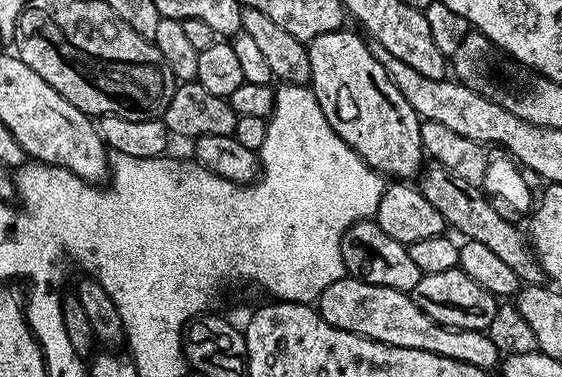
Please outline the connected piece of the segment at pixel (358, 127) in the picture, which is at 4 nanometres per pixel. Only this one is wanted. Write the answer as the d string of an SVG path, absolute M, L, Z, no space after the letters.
M348 31L318 34L318 38L307 41L312 93L318 98L318 106L322 106L322 114L326 114L326 122L330 122L330 126L338 134L338 138L346 142L346 146L354 149L381 176L395 178L400 182L411 181L419 177L426 164L426 153L420 133L421 118L414 106L410 106L410 102L402 98L402 90L394 86L382 62L374 58L369 41L359 31Z

